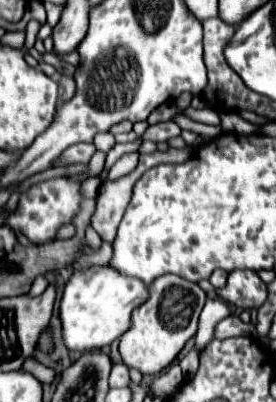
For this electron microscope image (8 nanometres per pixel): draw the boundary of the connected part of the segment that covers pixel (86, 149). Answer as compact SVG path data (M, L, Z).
M74 144L70 148L66 148L60 158L56 160L56 166L70 166L70 164L86 164L92 154L96 152L94 144Z

